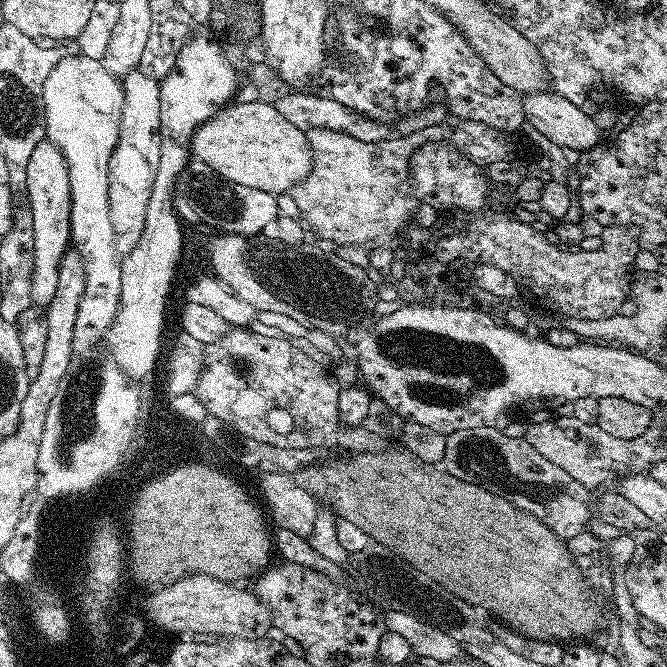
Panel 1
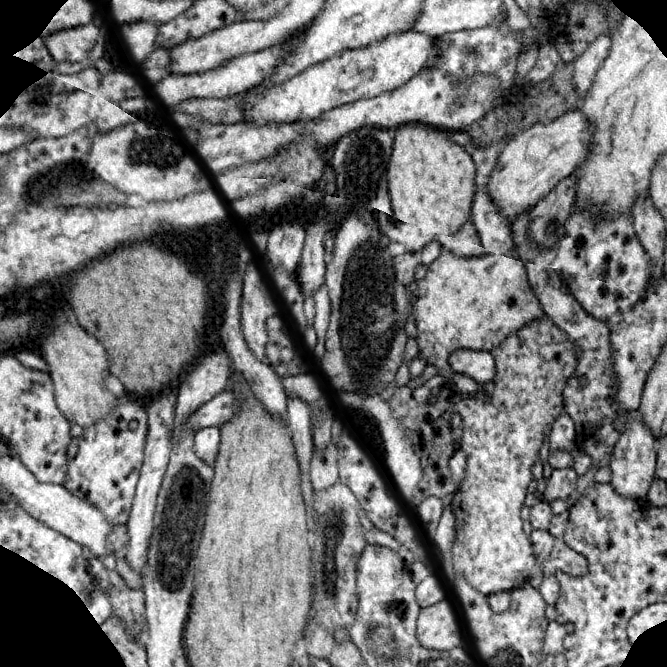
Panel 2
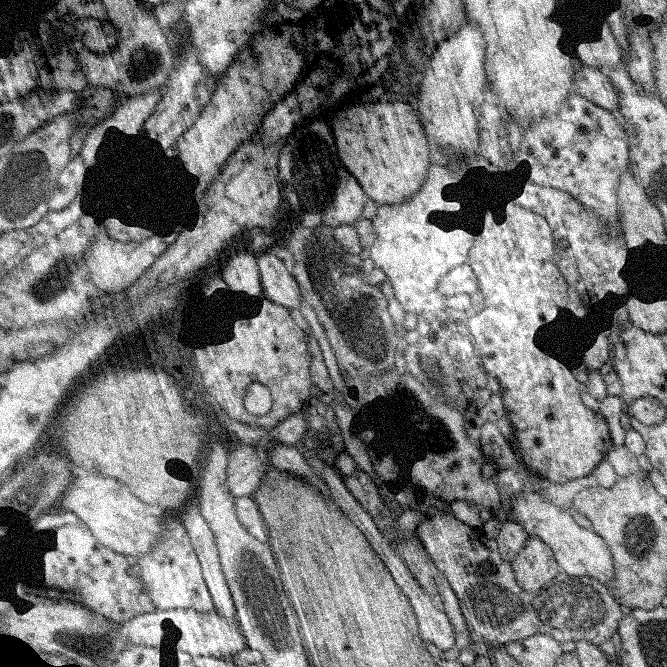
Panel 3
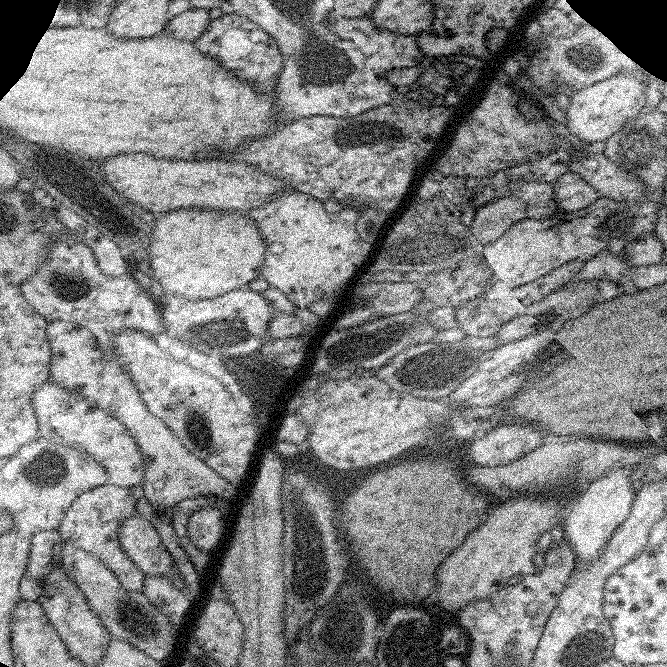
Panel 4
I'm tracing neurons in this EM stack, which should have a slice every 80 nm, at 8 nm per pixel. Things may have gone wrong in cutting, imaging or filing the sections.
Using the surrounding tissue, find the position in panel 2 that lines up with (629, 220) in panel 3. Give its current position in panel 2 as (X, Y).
(656, 389)

